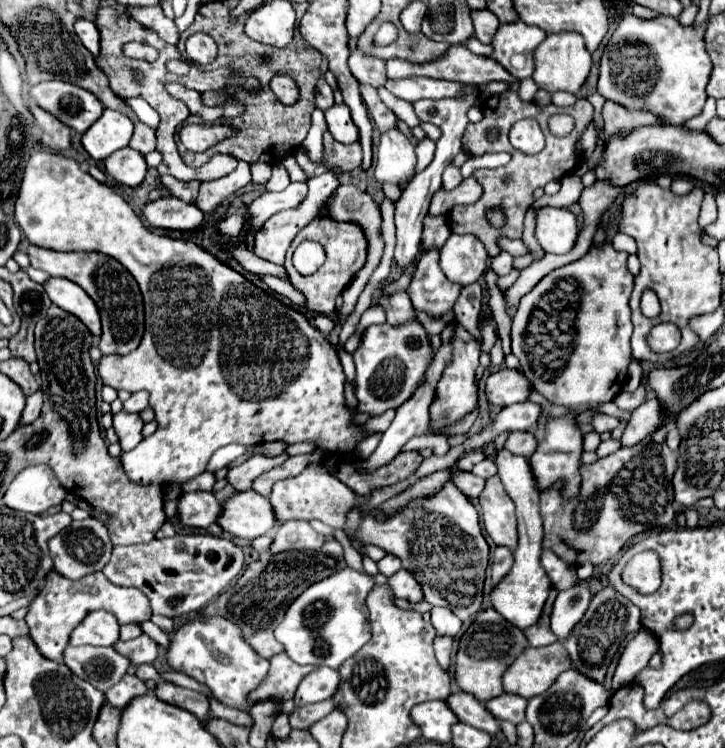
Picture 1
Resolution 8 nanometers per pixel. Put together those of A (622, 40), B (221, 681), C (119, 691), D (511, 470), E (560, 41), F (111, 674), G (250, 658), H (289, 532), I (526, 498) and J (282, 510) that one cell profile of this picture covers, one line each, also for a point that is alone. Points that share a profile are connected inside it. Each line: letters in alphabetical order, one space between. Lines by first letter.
A
B G
C
D I
E
F
H
J

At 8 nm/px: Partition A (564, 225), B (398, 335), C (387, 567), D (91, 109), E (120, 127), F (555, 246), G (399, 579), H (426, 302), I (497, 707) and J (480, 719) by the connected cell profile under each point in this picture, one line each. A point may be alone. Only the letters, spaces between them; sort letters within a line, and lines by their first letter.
A F
B
C
D
E
G
H
I
J

